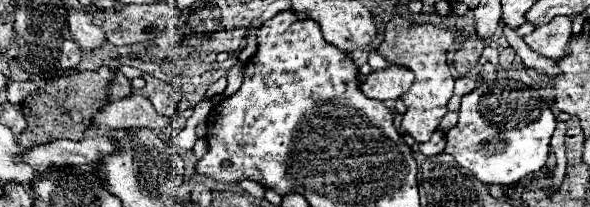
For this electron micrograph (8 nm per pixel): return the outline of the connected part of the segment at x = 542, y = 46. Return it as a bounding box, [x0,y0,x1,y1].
[524,16,572,60]

